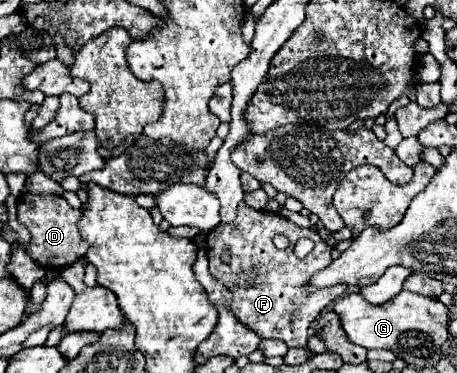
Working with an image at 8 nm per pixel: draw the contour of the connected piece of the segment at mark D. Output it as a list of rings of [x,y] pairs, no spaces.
[[[24,193],[18,201],[18,221],[30,231],[30,243],[26,251],[44,269],[64,269],[66,265],[72,265],[86,255],[88,245],[78,233],[78,219],[80,209],[74,209],[60,195]]]

